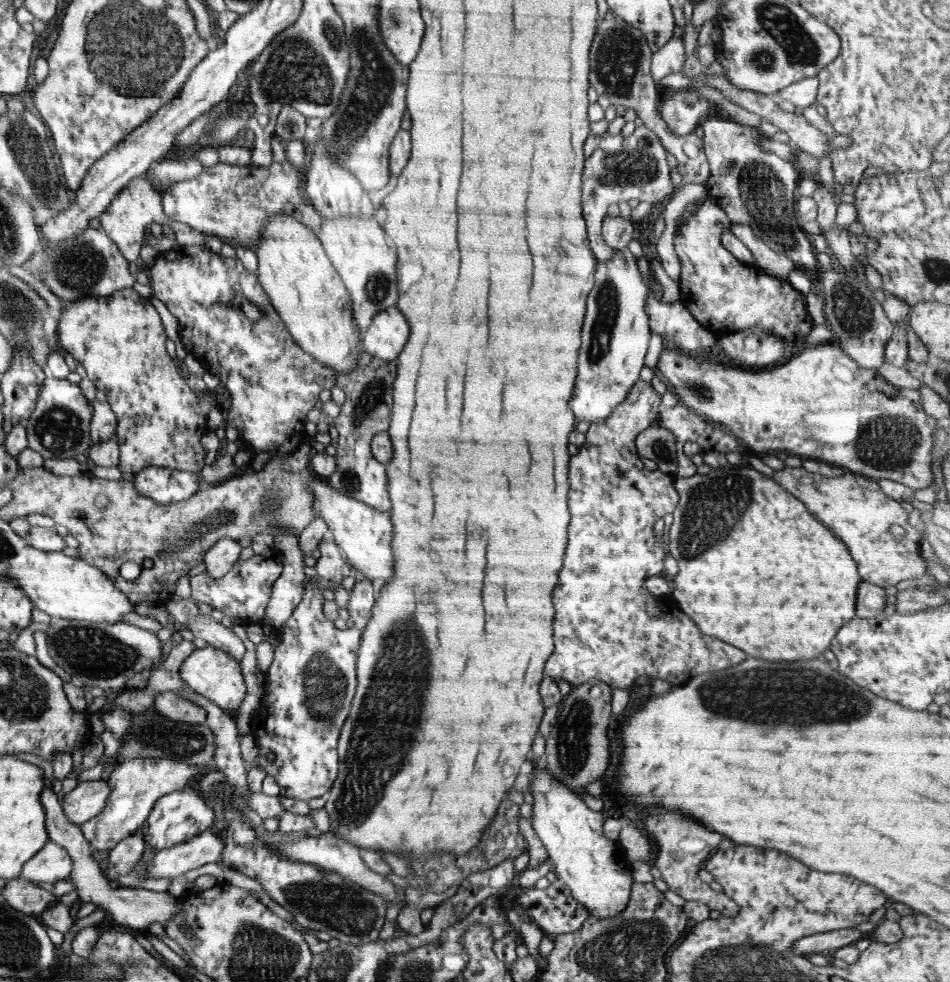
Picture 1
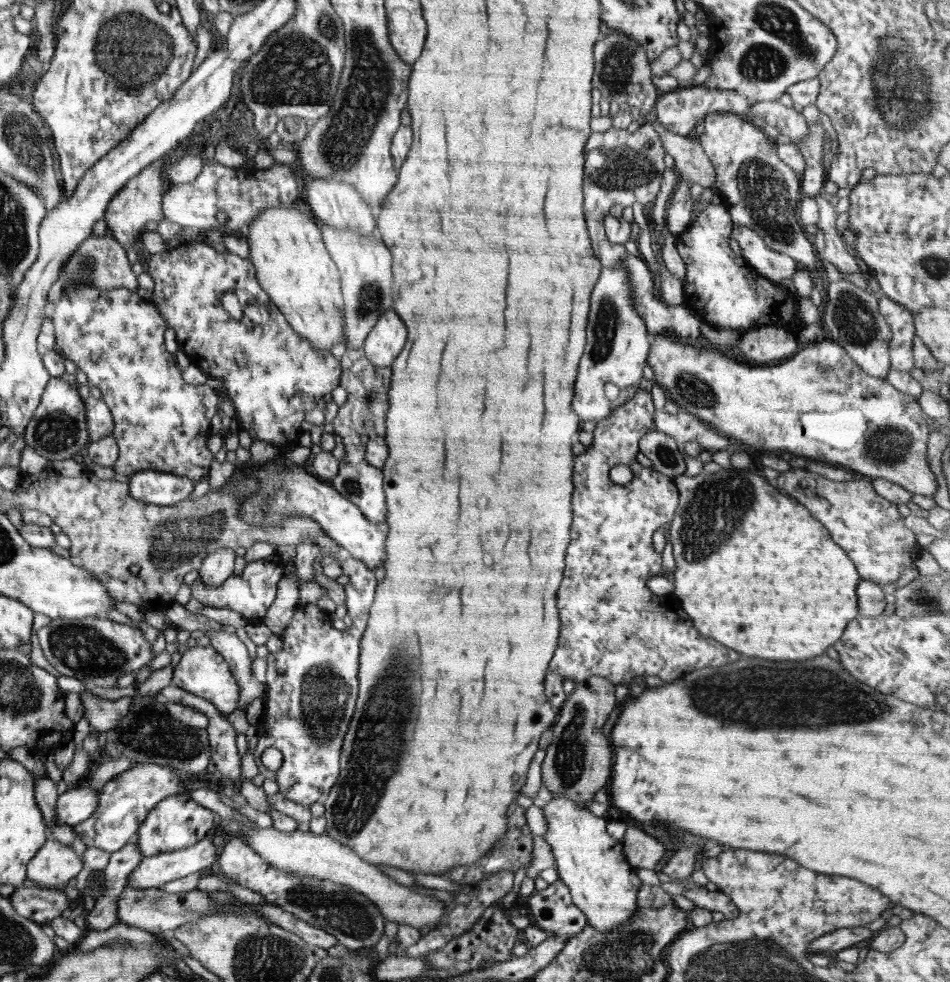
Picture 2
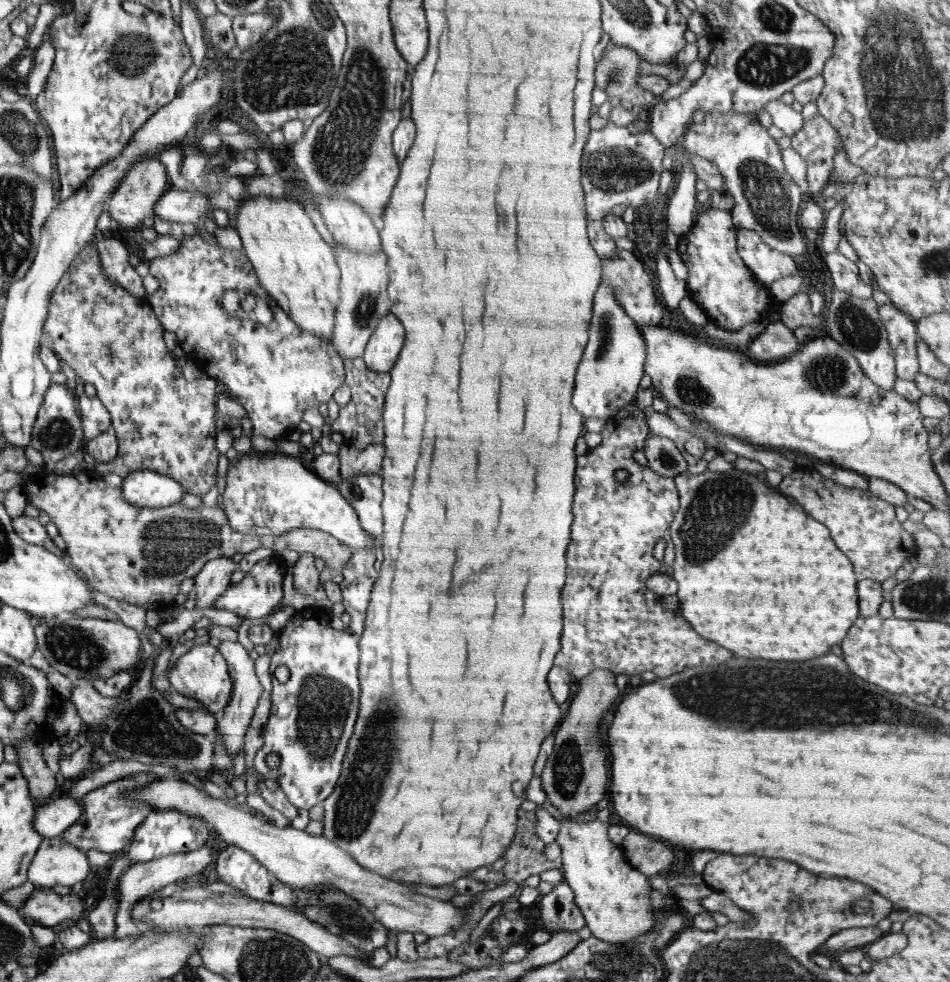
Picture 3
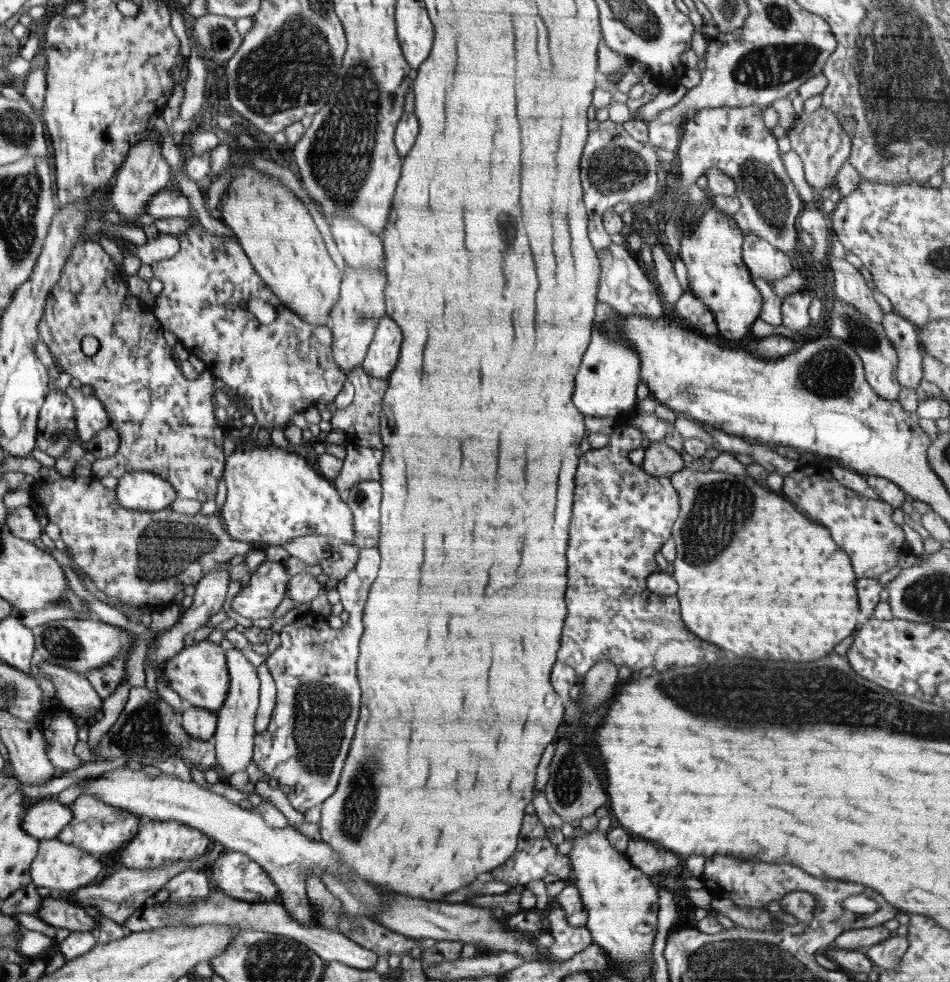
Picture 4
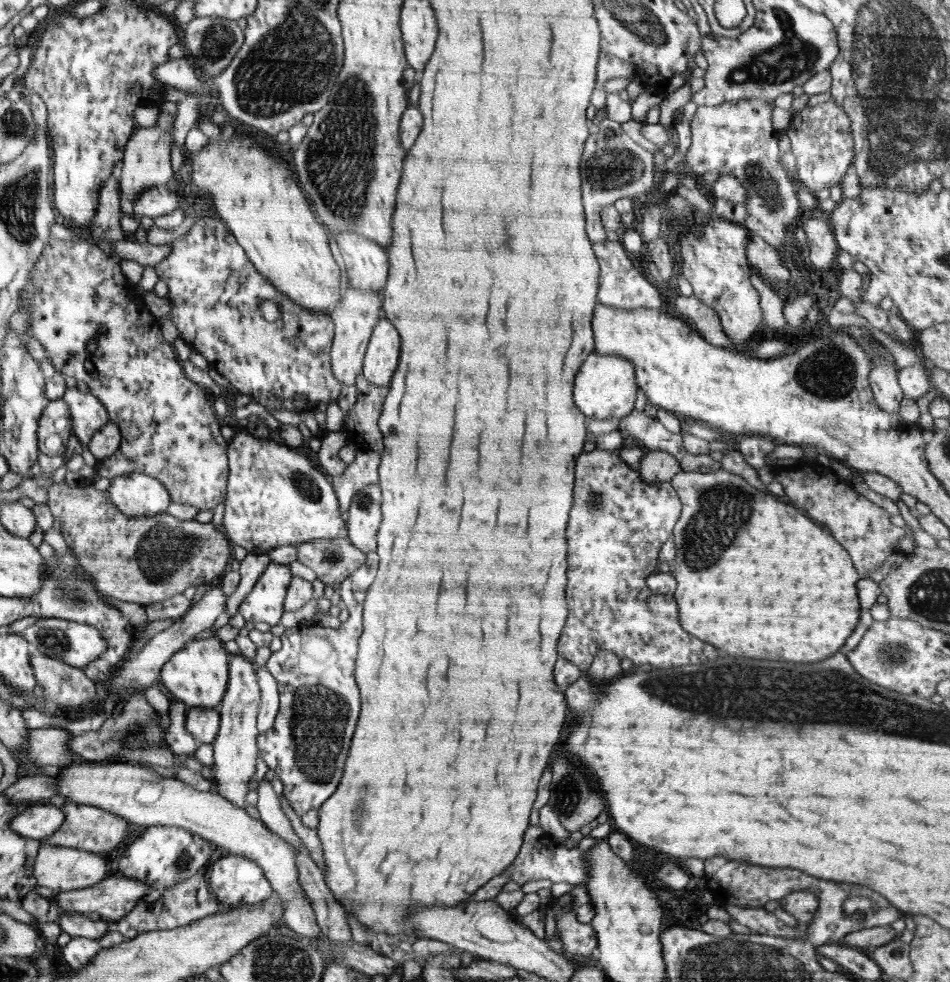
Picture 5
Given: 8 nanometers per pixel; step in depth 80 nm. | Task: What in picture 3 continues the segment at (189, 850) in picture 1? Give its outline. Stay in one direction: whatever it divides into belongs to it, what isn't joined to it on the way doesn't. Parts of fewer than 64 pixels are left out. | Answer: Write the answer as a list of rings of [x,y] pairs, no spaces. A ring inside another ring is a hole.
[[[204,846],[196,852],[168,855],[164,858],[154,859],[143,863],[129,863],[127,870],[118,880],[119,909],[116,911],[116,930],[111,936],[114,938],[126,938],[127,936],[137,936],[143,934],[145,927],[131,918],[131,910],[134,903],[142,900],[145,896],[156,894],[164,889],[170,882],[177,882],[194,875],[201,874],[204,868],[214,860],[212,858],[212,848]]]

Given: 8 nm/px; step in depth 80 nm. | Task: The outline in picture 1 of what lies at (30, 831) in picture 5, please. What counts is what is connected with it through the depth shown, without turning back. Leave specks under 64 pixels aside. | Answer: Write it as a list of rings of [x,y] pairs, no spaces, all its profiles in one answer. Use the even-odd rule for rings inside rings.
[[[108,781],[79,782],[61,801],[64,816],[75,826],[100,815],[106,806],[111,788]]]

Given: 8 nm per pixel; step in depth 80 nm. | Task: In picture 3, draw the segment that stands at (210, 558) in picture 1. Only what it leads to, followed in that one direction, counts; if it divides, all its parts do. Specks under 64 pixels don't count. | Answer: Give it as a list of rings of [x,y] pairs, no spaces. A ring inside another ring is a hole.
[[[218,557],[206,562],[194,577],[196,609],[216,608],[214,601],[229,587],[237,566],[232,557]]]

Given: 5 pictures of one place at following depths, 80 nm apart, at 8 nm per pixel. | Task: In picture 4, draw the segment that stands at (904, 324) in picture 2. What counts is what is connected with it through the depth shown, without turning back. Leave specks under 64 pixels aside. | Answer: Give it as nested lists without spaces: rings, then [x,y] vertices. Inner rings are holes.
[[[894,310],[883,314],[881,324],[889,342],[896,349],[896,379],[901,388],[918,389],[923,380],[923,359],[920,353],[918,327]]]

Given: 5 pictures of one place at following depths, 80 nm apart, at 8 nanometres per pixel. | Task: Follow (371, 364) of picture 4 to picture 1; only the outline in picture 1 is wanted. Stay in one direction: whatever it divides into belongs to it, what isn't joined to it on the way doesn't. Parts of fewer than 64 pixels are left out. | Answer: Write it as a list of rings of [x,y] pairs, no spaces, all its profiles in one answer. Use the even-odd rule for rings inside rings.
[[[394,305],[374,316],[360,344],[362,350],[370,356],[382,362],[392,362],[402,353],[409,335],[410,325]]]

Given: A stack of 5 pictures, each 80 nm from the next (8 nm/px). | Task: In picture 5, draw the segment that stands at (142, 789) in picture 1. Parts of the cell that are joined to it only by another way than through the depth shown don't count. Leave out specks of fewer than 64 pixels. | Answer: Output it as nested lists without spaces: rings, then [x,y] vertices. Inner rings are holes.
[[[68,801],[59,807],[64,812],[64,823],[52,837],[40,840],[41,845],[62,846],[72,850],[82,850],[92,854],[110,853],[131,832],[130,824],[116,814],[108,814],[106,810],[77,802]]]

